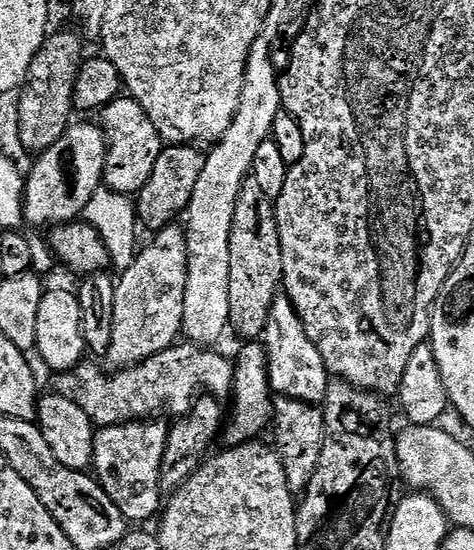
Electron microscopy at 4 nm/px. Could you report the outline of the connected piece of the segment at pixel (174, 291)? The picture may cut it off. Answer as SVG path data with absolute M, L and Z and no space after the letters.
M163 225L159 229L162 231L135 253L134 262L128 269L117 275L114 300L110 303L108 315L108 341L104 347L111 367L123 368L137 364L175 345L174 333L177 335L182 329L182 293L186 287L186 231L181 225L174 225Z

